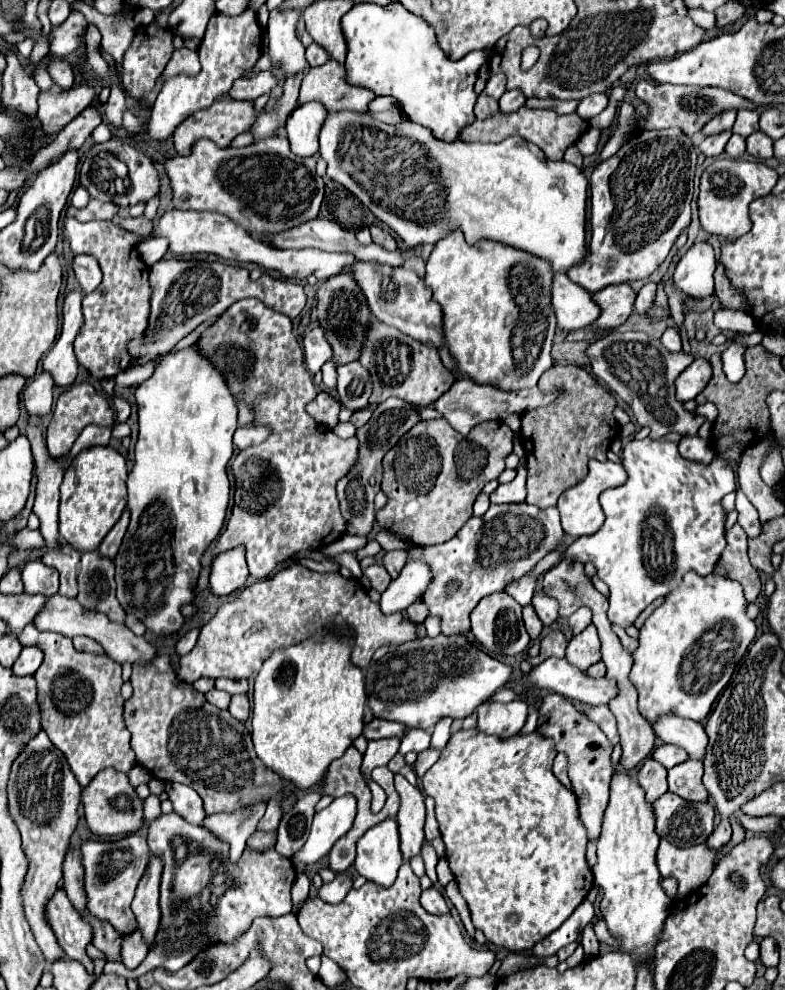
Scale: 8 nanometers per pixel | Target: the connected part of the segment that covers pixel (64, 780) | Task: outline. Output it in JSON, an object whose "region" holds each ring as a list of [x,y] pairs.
{"region":[[[41,731],[25,751],[17,757],[9,777],[9,813],[15,817],[21,837],[23,849],[29,859],[29,871],[23,885],[25,895],[25,915],[29,917],[29,925],[45,953],[49,963],[65,959],[65,951],[57,943],[57,937],[45,919],[45,907],[55,895],[57,881],[61,879],[61,863],[65,859],[65,849],[69,845],[69,837],[79,821],[79,805],[81,805],[81,785],[73,777],[63,753],[51,745],[49,737]]]}

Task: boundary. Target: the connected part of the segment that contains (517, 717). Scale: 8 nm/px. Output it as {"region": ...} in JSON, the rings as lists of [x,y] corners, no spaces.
{"region":[[[487,701],[483,703],[477,713],[472,713],[462,720],[462,728],[475,728],[487,735],[497,737],[513,737],[517,735],[527,721],[527,703],[525,701],[513,701],[513,703],[495,703]]]}

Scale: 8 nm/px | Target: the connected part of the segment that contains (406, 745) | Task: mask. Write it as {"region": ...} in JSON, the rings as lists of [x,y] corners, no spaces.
{"region":[[[405,729],[403,737],[401,737],[401,749],[399,753],[401,755],[407,755],[409,751],[425,751],[429,747],[429,741],[431,741],[431,735],[427,731],[421,731],[421,729]]]}

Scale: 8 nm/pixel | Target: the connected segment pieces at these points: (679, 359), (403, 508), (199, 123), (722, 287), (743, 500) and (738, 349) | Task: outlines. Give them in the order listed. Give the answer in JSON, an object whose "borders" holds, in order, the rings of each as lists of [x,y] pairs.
{"borders":[[[[611,331],[603,339],[593,341],[585,355],[593,367],[593,373],[603,379],[611,391],[615,391],[635,413],[637,423],[641,427],[651,429],[651,439],[661,439],[667,433],[681,433],[681,435],[697,435],[697,429],[705,421],[695,413],[687,413],[683,403],[675,399],[675,377],[693,363],[691,353],[671,353],[667,351],[661,341],[651,339],[639,331]]],[[[445,419],[419,421],[419,425],[401,437],[383,457],[381,489],[389,501],[377,513],[377,523],[419,545],[449,541],[471,519],[477,495],[485,483],[501,475],[505,457],[511,451],[513,431],[503,421],[483,421],[475,425],[467,437],[457,433]]],[[[219,97],[217,101],[213,101],[213,105],[209,109],[201,109],[201,111],[193,113],[193,117],[187,117],[181,125],[177,125],[177,129],[173,131],[173,141],[177,145],[175,151],[179,155],[189,153],[193,141],[197,141],[201,137],[207,137],[207,139],[215,141],[219,147],[229,147],[231,141],[239,133],[251,129],[257,115],[259,115],[259,111],[255,111],[253,101],[235,101],[235,99],[229,99],[229,97]]],[[[717,265],[717,271],[715,271],[715,295],[719,297],[723,307],[729,307],[729,309],[745,309],[747,307],[747,303],[739,295],[739,291],[735,291],[729,285],[729,279],[725,277],[723,265]]],[[[737,489],[737,513],[739,513],[739,525],[747,533],[747,537],[757,537],[761,533],[761,521],[759,513],[753,507],[753,503]]],[[[731,343],[723,353],[721,353],[721,359],[723,359],[723,371],[727,375],[729,381],[739,381],[745,373],[745,365],[743,365],[743,353],[745,353],[745,347],[739,345],[739,343]]]]}

